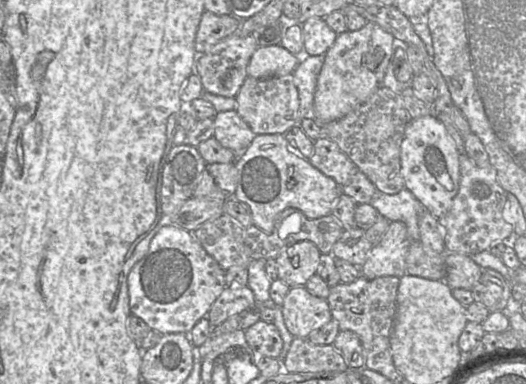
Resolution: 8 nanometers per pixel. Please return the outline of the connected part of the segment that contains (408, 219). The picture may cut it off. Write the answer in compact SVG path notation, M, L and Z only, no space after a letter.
M405 187L395 195L376 193L370 205L389 222L403 222L406 225L410 241L420 241L418 218L425 209Z

